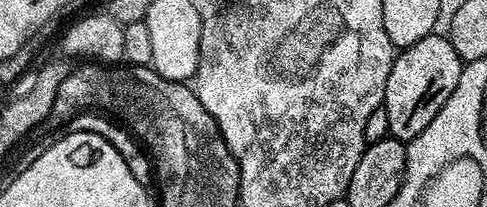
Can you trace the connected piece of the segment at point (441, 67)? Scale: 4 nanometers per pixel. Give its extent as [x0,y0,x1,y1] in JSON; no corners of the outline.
[382,32,461,141]

